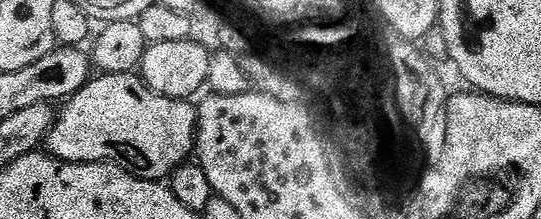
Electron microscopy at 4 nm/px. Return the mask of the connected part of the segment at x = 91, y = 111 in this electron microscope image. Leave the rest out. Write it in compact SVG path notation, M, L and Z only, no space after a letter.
M111 72L105 74L95 75L83 88L70 97L61 105L60 111L57 113L54 128L51 130L49 136L46 137L45 147L48 149L49 155L55 156L57 160L64 162L72 162L73 164L104 164L113 162L119 168L126 168L133 172L135 176L141 180L157 180L159 182L165 181L172 175L180 165L187 163L191 159L192 153L196 148L196 137L198 134L198 114L195 105L190 100L173 100L167 96L156 94L141 78L141 75L131 74L125 72L124 74L112 74Z

